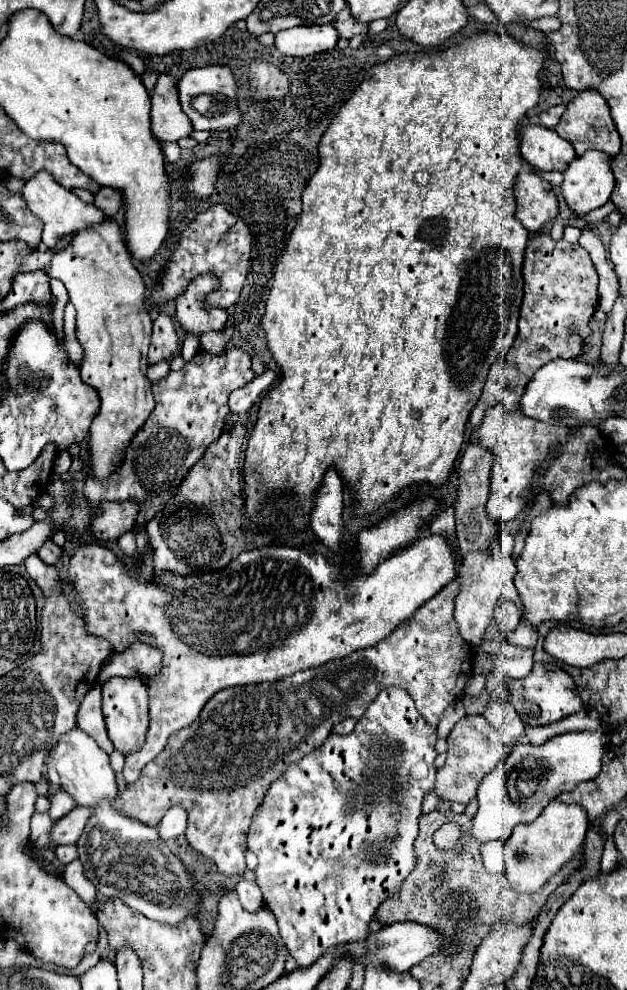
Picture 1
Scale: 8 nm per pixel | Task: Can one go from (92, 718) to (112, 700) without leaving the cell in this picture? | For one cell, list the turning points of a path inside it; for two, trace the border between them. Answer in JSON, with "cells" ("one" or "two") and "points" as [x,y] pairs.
{"cells":"two","points":[[102,685],[102,713],[107,727],[109,740],[111,740],[111,742],[113,743],[115,750]]}

